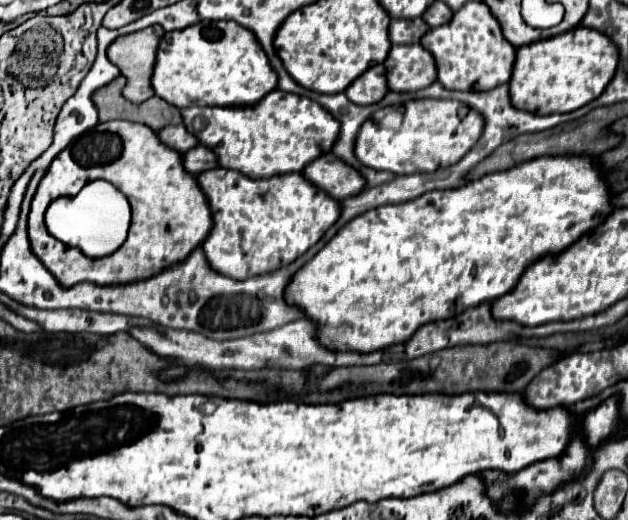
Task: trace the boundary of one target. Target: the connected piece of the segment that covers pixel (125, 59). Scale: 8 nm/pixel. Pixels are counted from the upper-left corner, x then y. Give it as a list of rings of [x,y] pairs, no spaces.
[[[149,26],[139,32],[119,36],[107,48],[107,58],[127,78],[123,96],[129,102],[145,102],[153,96],[151,88],[151,66],[157,54],[157,42],[161,40],[161,26]]]

